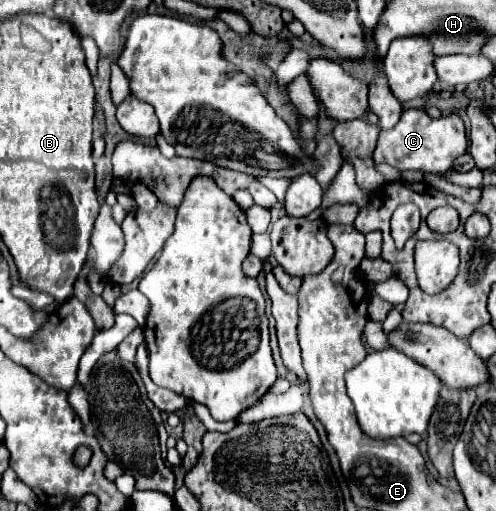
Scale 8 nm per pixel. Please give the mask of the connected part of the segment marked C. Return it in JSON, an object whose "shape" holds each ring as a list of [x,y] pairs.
{"shape":[[[408,108],[402,112],[398,124],[390,130],[382,130],[374,150],[374,162],[386,162],[398,170],[420,170],[420,172],[448,172],[458,156],[466,154],[468,134],[464,123],[455,114],[446,120],[430,118],[424,110]]]}

